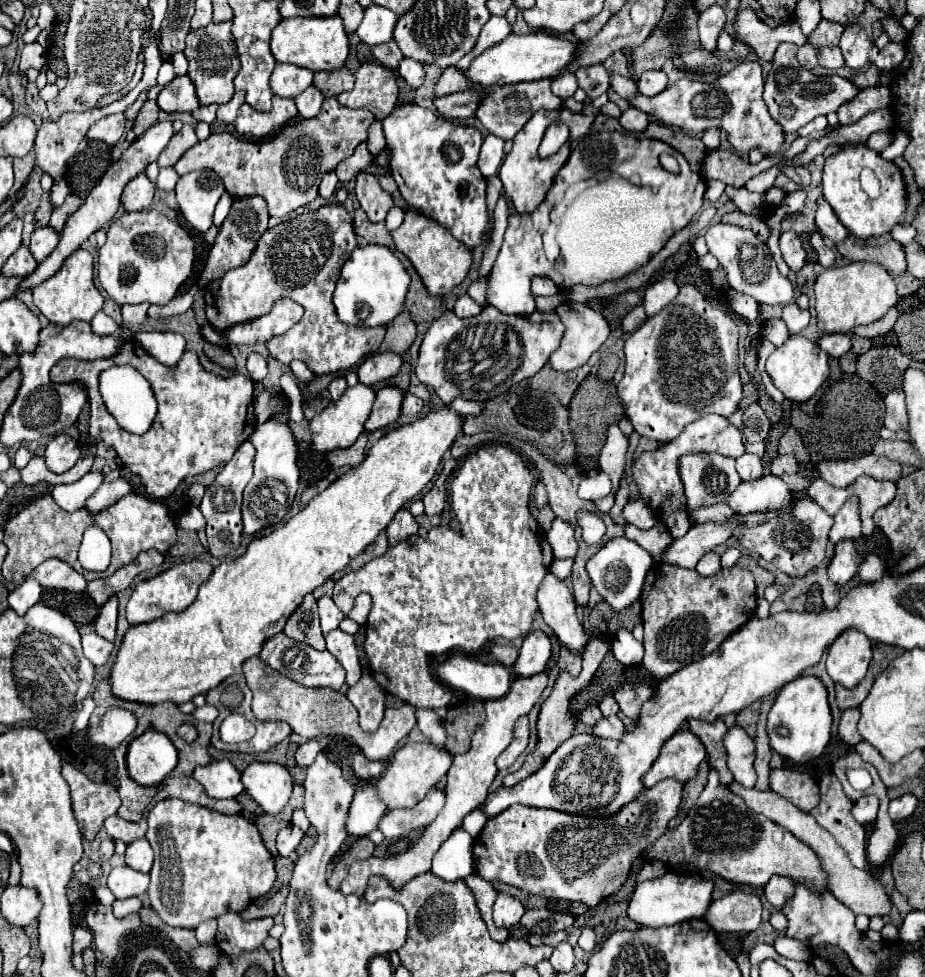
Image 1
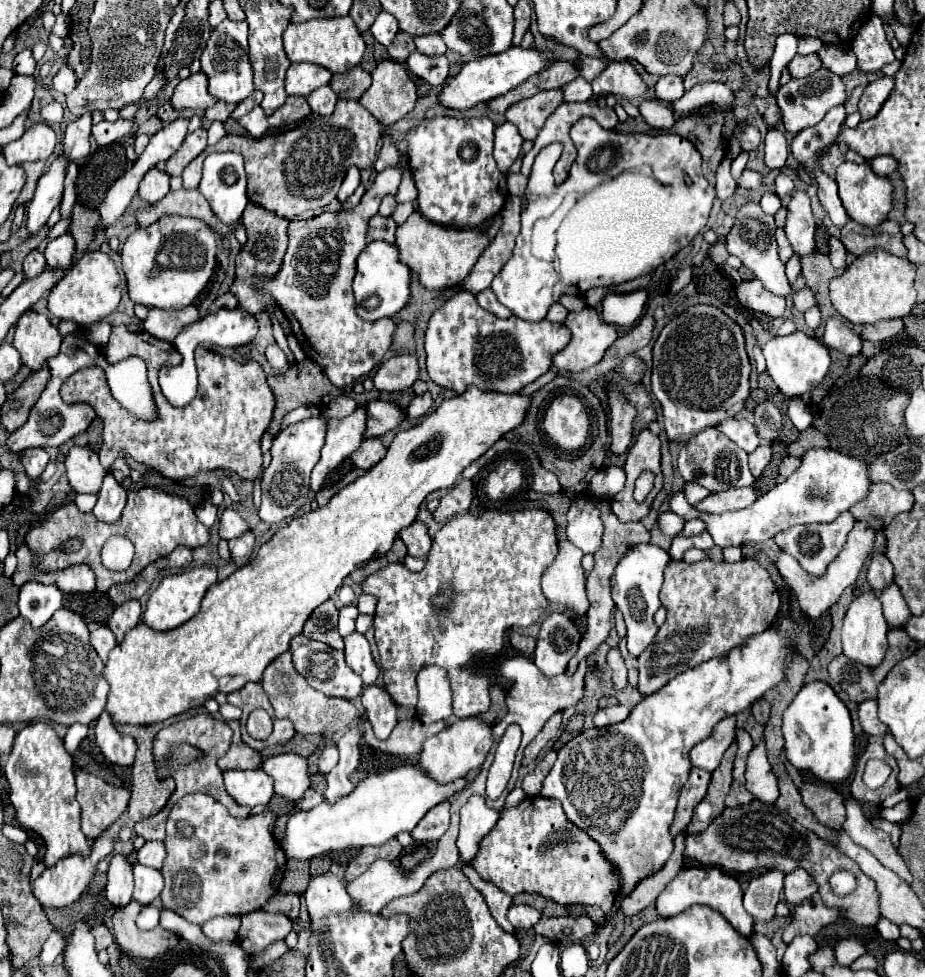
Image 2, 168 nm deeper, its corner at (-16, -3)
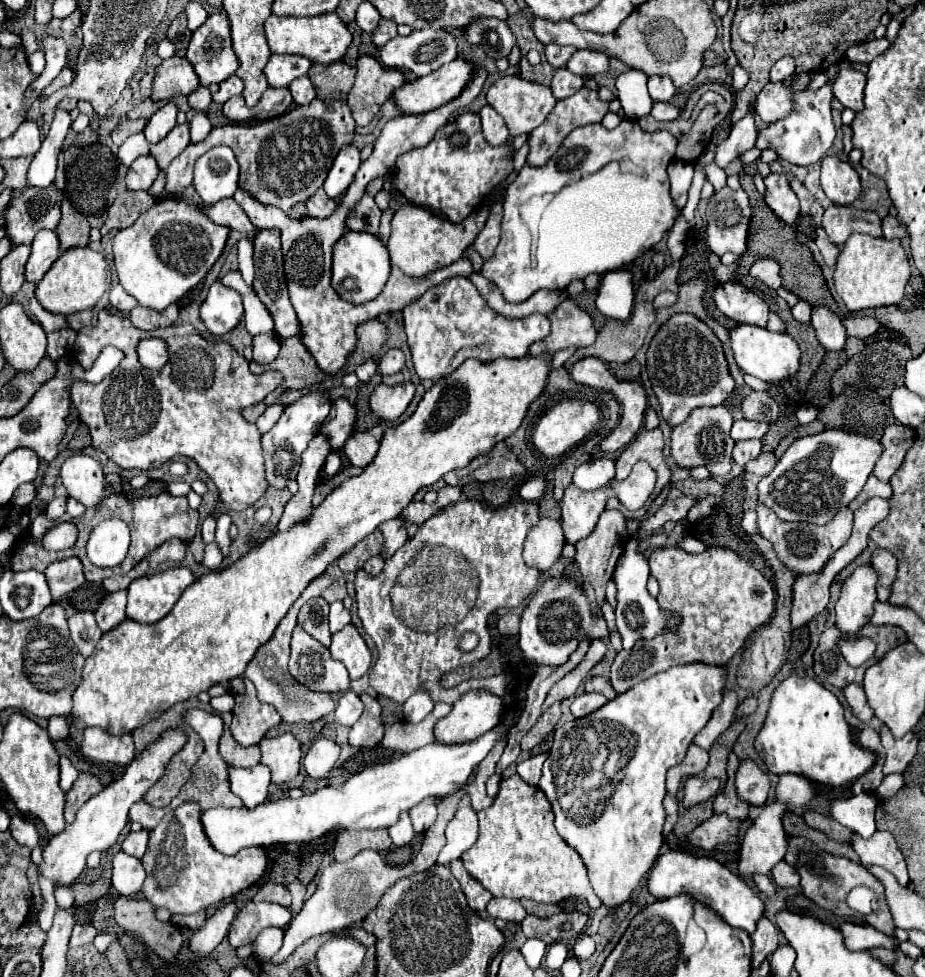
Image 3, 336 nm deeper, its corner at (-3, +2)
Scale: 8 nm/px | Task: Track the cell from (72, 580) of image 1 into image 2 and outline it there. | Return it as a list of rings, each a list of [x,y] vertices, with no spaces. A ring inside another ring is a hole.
[[[76,564],[76,566],[64,568],[64,570],[42,574],[40,580],[44,584],[56,584],[62,592],[68,592],[68,594],[92,592],[94,586],[96,586],[94,572],[88,566],[82,566],[82,564]]]

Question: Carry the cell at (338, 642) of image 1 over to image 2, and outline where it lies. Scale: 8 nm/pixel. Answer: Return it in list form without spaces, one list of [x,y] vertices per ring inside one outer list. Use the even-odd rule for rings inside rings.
[[[354,632],[350,636],[344,638],[346,642],[346,648],[344,648],[344,656],[346,656],[346,664],[362,676],[364,684],[370,686],[376,682],[380,670],[372,658],[372,652],[370,652],[370,644],[366,640],[364,634],[360,632]]]

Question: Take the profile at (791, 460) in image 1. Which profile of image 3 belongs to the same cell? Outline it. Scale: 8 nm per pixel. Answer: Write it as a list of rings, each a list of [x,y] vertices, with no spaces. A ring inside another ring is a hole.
[[[761,453],[755,461],[749,461],[749,465],[745,465],[745,471],[757,473],[757,475],[767,475],[773,471],[777,461],[779,459],[775,457],[775,453]]]

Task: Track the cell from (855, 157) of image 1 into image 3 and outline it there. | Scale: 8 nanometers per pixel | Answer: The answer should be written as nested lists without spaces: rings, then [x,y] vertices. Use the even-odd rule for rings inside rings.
[[[835,155],[821,161],[821,187],[835,205],[851,205],[863,191],[859,173]]]

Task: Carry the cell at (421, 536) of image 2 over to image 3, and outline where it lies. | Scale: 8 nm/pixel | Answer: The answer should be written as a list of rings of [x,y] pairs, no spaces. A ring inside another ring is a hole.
[[[401,517],[397,519],[391,519],[391,521],[385,521],[383,527],[379,527],[383,537],[385,537],[385,543],[383,543],[383,553],[381,557],[383,559],[389,559],[391,555],[395,555],[409,539],[407,535],[407,529],[405,529],[405,523]]]

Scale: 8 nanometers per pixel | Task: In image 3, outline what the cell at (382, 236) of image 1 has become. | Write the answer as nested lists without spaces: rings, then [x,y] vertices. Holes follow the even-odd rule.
[[[365,193],[363,199],[359,201],[359,207],[355,207],[351,211],[351,215],[347,217],[347,227],[349,227],[349,231],[363,231],[363,233],[379,235],[381,215],[383,213],[377,207],[377,203],[373,201],[373,197]]]

